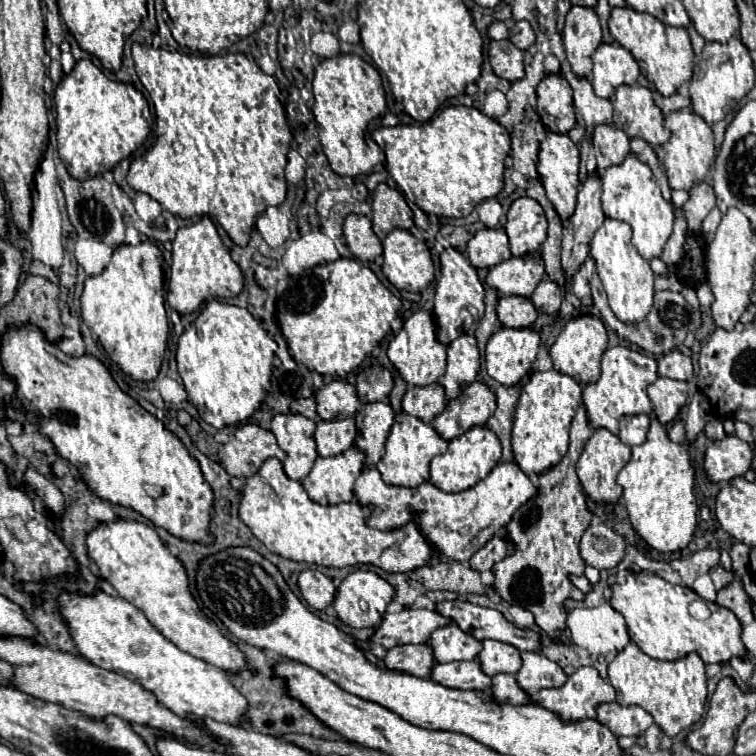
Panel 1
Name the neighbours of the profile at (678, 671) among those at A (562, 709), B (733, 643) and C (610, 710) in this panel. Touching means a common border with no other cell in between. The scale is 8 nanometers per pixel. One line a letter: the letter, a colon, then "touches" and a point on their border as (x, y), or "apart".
A: touches (614, 689)
B: touches (667, 660)
C: touches (639, 706)

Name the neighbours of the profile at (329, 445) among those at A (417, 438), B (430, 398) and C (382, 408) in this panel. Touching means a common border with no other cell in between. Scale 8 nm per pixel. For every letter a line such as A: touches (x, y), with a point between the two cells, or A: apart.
A: apart
B: apart
C: touches (356, 431)

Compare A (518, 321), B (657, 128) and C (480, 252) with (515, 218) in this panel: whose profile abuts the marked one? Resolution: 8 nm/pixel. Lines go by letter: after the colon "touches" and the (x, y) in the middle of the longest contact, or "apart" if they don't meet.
A: apart
B: apart
C: touches (508, 241)

